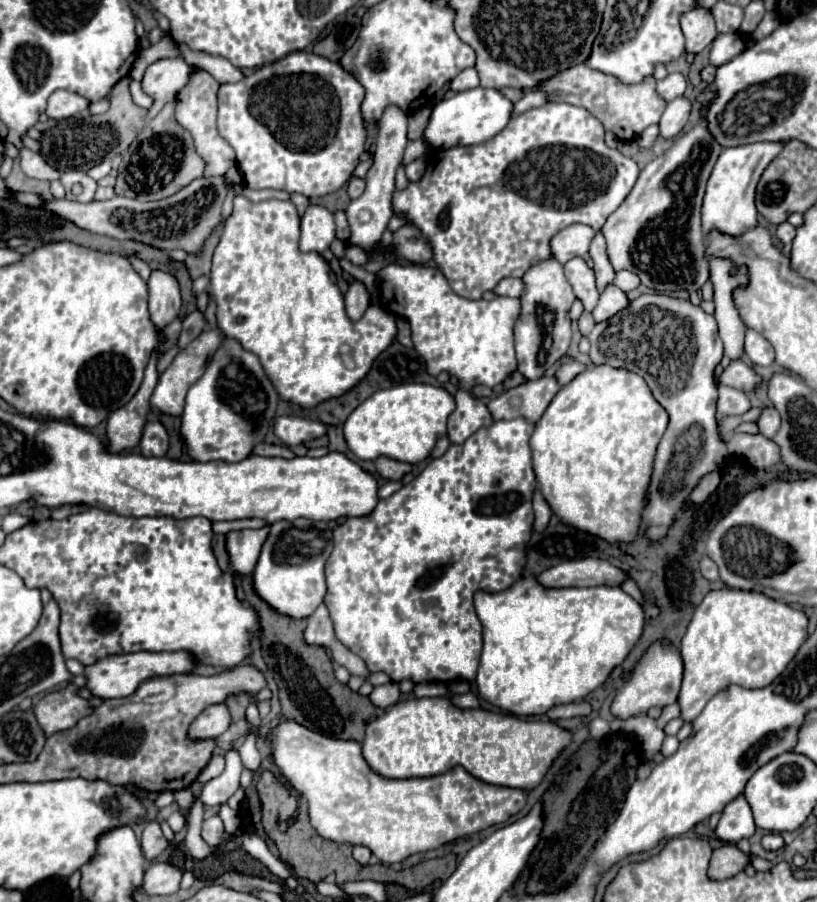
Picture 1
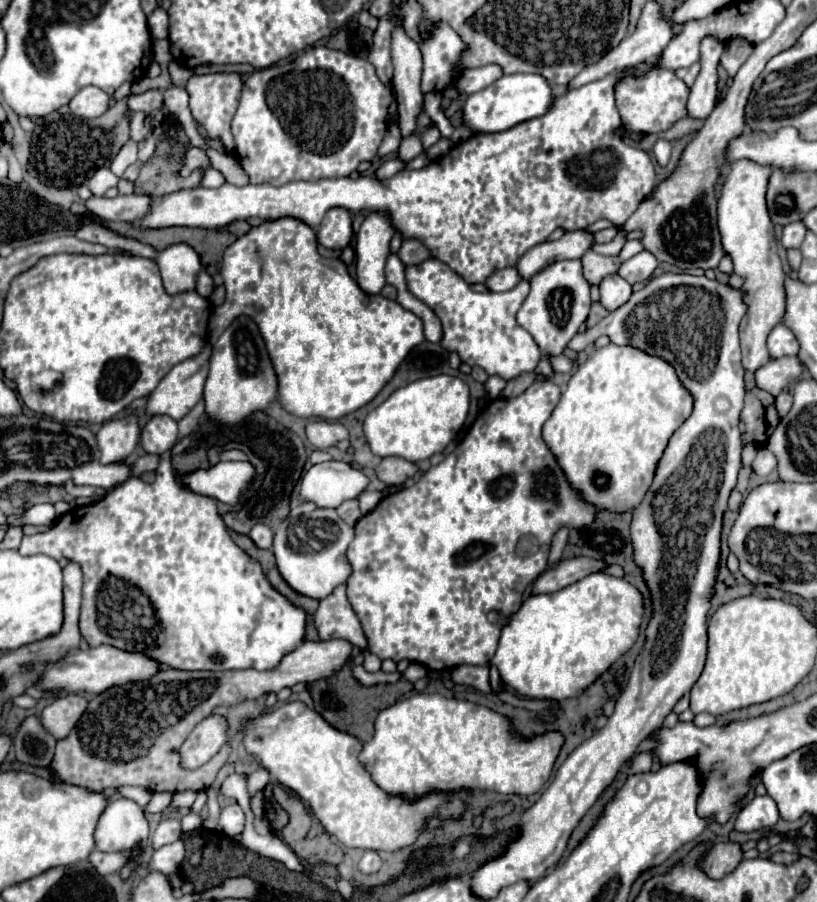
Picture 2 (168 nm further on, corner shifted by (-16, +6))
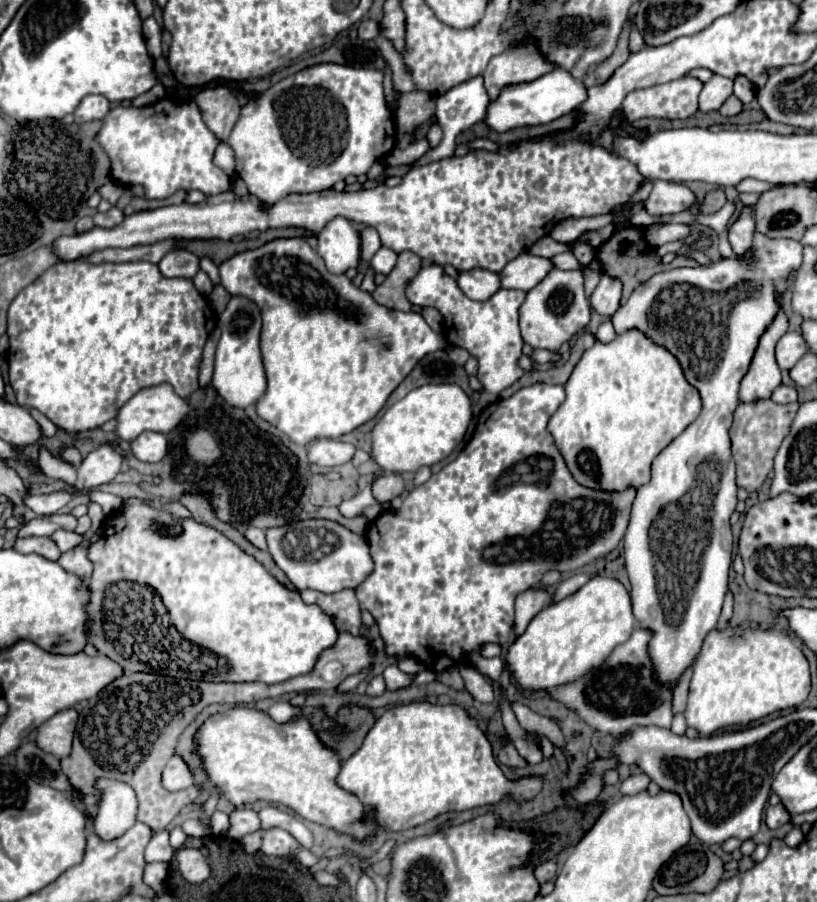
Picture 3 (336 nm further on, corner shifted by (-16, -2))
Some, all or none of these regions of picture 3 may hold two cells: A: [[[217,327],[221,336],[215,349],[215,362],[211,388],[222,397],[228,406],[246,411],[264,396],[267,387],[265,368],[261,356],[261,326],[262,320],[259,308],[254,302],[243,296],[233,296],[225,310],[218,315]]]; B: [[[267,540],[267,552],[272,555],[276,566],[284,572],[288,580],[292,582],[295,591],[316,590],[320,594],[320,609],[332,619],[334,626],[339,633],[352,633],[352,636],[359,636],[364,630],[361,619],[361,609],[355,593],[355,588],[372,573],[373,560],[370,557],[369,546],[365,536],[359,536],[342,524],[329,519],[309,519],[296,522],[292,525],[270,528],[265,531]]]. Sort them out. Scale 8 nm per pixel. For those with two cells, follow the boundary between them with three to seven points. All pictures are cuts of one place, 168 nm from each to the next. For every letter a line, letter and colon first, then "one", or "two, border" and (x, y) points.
A: one
B: two, border (354, 589), (344, 588), (334, 593), (324, 594)

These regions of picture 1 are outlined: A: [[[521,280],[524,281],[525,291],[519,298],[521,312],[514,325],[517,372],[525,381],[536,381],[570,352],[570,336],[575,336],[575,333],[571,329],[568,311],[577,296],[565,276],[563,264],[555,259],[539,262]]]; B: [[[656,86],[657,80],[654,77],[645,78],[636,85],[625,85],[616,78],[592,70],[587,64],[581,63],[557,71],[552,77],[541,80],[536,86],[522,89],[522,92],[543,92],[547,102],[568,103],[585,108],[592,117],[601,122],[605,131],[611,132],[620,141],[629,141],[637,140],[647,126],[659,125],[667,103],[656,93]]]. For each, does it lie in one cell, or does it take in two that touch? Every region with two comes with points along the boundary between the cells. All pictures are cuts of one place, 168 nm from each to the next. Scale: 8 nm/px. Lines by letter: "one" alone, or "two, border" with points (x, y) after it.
A: one
B: one

